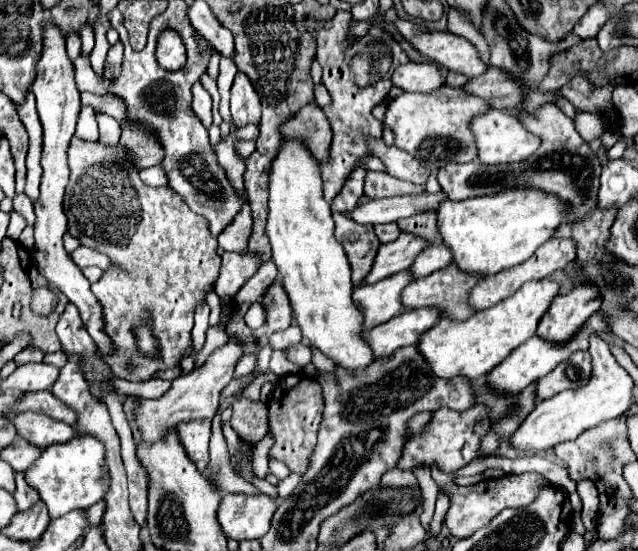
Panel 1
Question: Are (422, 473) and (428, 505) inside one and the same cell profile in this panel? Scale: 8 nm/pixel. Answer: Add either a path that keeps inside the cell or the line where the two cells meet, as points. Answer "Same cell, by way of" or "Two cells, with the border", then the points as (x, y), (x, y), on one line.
Same cell, by way of (430, 489)

